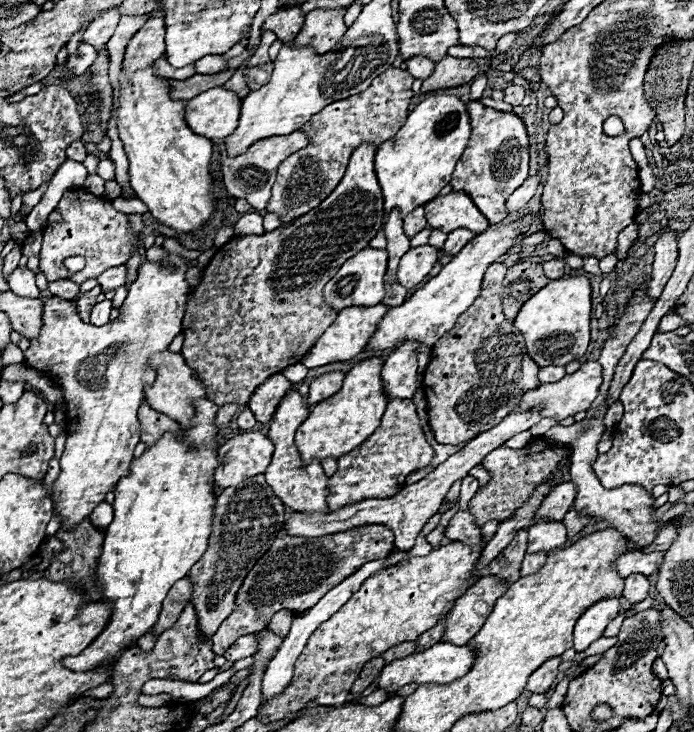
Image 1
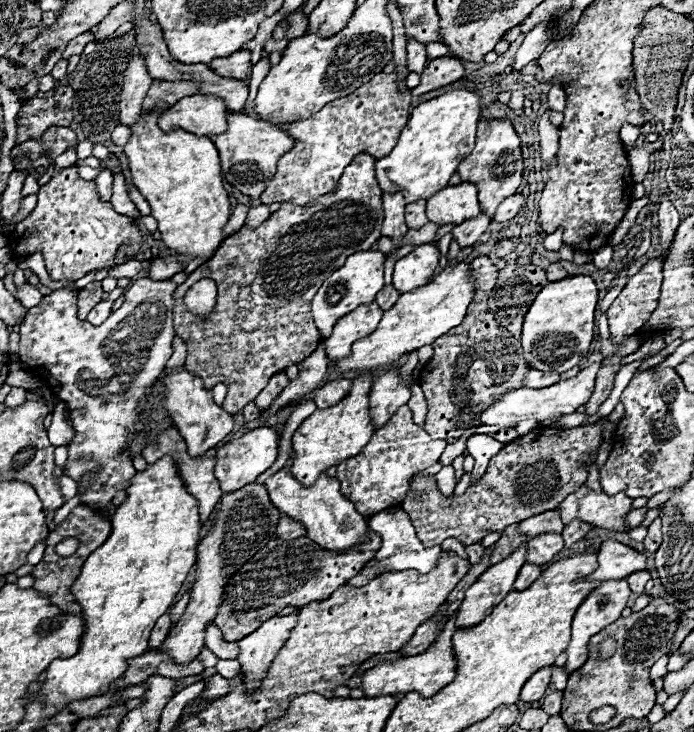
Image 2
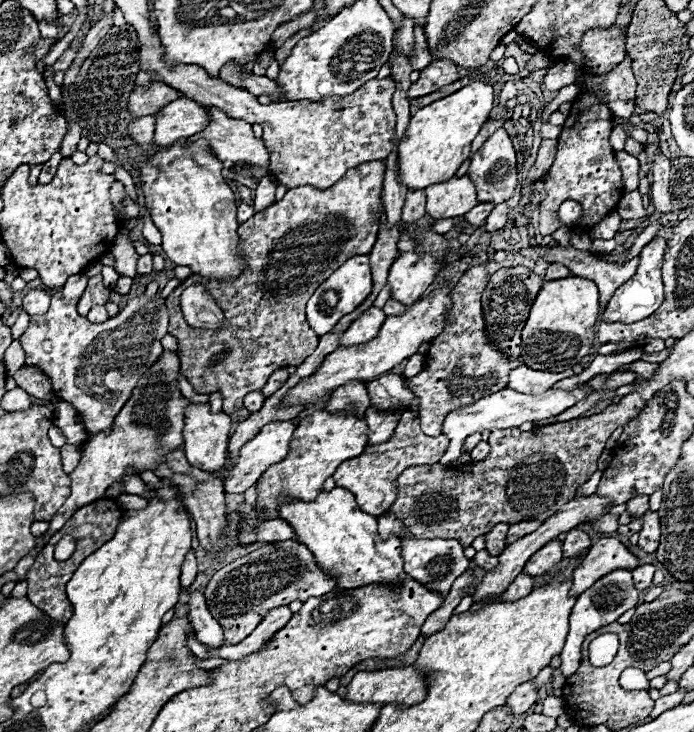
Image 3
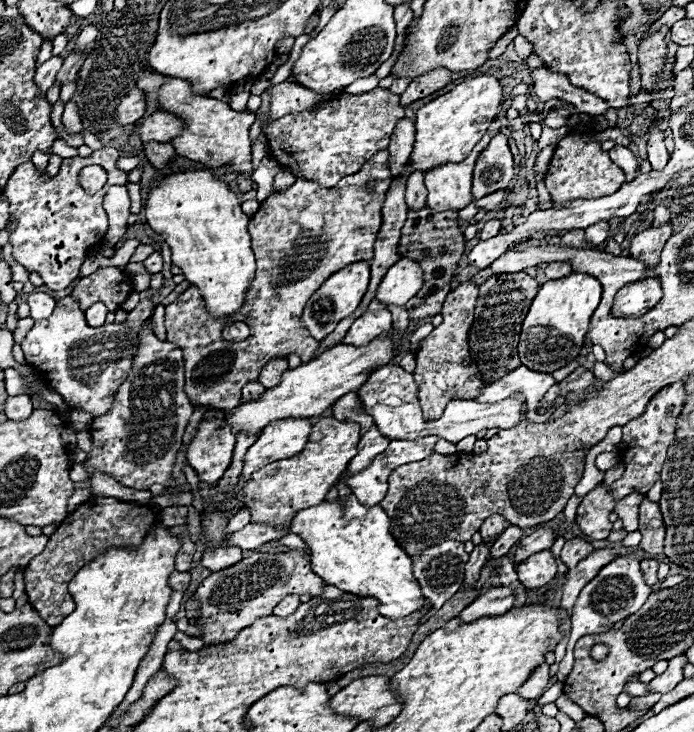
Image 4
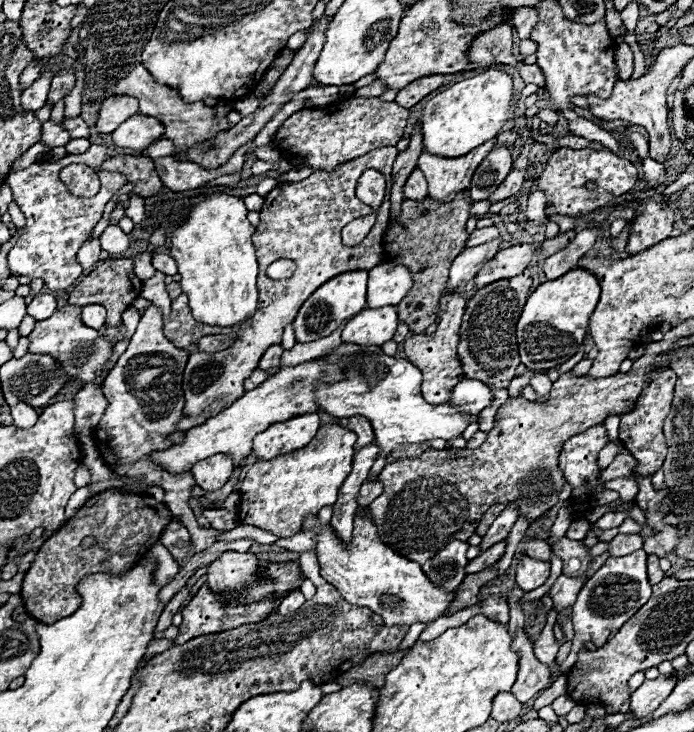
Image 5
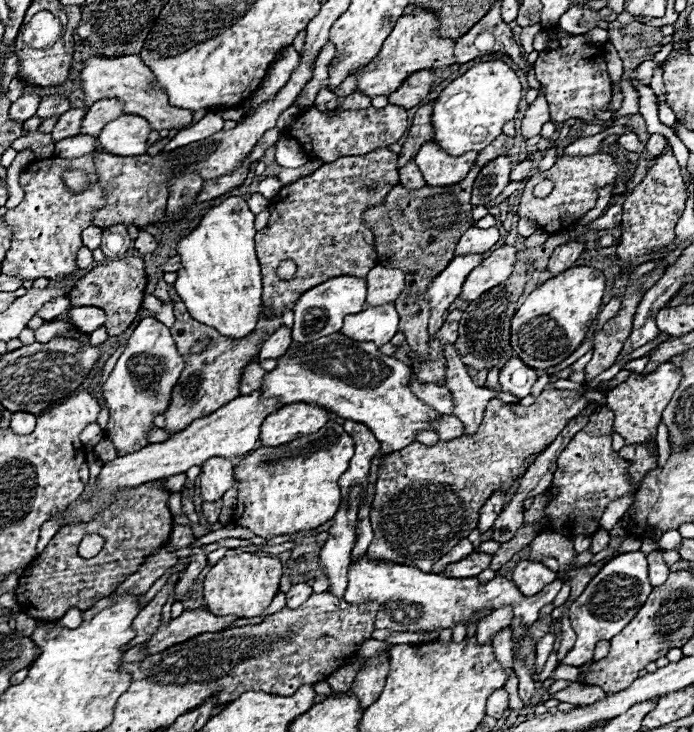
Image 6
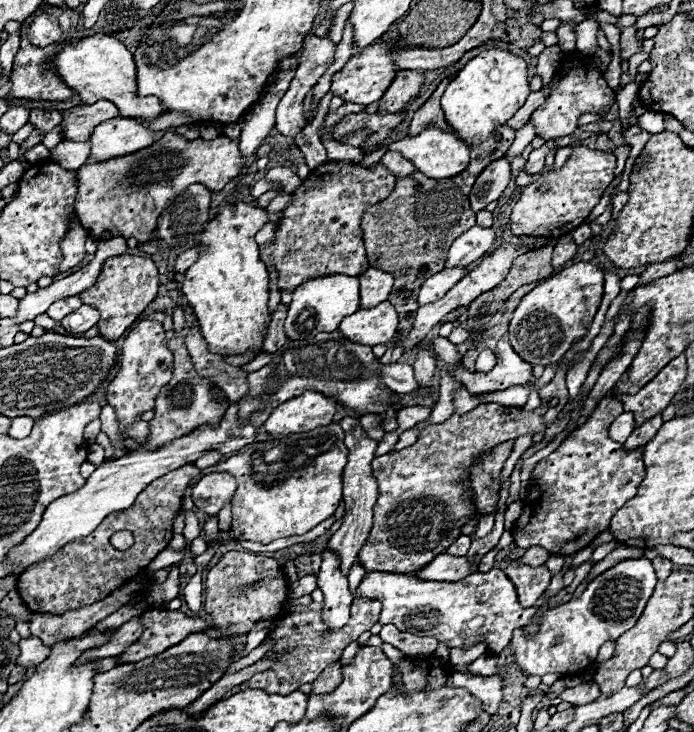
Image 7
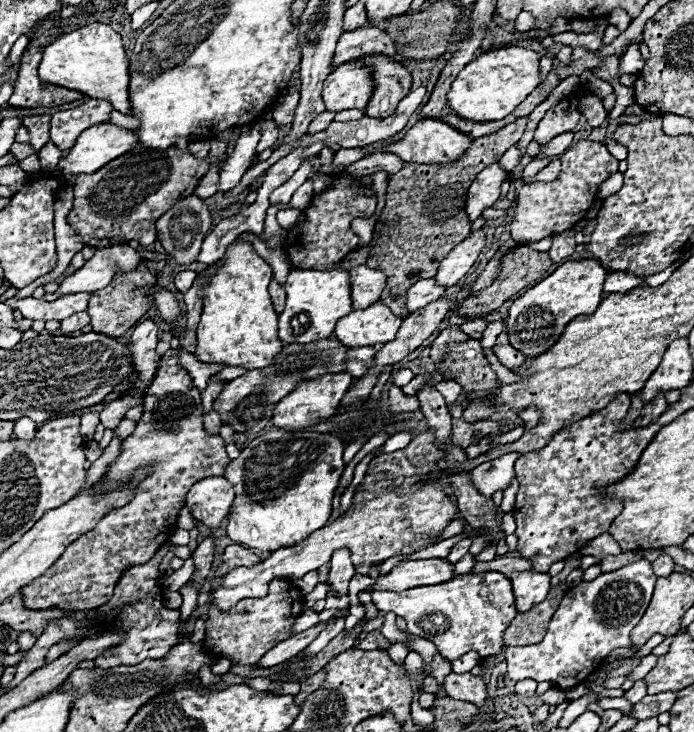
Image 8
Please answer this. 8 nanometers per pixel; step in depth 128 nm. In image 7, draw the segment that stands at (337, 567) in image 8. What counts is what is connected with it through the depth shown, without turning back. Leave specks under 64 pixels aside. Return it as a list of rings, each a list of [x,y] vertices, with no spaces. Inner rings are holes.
[[[342,418],[338,422],[346,434],[344,444],[348,446],[350,454],[348,454],[348,464],[344,468],[342,474],[342,484],[344,484],[344,504],[346,504],[346,516],[344,522],[340,526],[338,532],[334,532],[328,540],[328,550],[334,552],[340,558],[340,570],[342,574],[348,574],[348,570],[352,568],[352,564],[356,562],[356,556],[370,532],[370,524],[372,524],[372,506],[376,504],[376,494],[378,494],[378,486],[376,480],[370,476],[370,462],[374,460],[374,452],[376,452],[376,440],[368,438],[366,432],[362,430],[360,422],[356,418]]]

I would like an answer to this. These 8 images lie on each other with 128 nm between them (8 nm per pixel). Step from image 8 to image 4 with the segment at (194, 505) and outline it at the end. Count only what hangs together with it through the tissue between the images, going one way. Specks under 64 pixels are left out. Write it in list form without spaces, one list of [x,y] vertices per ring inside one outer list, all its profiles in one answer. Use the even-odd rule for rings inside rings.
[[[220,418],[200,422],[196,434],[188,444],[188,462],[202,482],[216,484],[230,466],[236,436],[222,428]]]

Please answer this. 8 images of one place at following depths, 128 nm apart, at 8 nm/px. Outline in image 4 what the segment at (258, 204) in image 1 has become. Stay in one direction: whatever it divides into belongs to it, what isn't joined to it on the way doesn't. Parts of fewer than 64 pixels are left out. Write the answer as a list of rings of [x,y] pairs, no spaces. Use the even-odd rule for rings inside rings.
[[[164,78],[162,86],[158,90],[158,110],[164,110],[168,114],[180,116],[184,122],[182,136],[176,136],[170,140],[174,150],[188,158],[212,168],[226,168],[228,172],[240,172],[246,178],[252,176],[252,164],[250,164],[250,126],[254,122],[252,114],[246,112],[234,112],[228,104],[208,98],[208,96],[192,96],[192,88],[186,80],[180,78]]]

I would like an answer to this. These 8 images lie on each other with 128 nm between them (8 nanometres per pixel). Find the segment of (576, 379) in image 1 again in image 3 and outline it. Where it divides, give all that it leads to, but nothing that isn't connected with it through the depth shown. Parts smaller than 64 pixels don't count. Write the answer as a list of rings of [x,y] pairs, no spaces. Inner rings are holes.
[[[578,386],[576,390],[564,392],[564,390],[548,390],[544,394],[538,396],[530,396],[530,394],[520,394],[516,390],[504,388],[500,392],[494,392],[474,404],[468,406],[460,406],[452,412],[448,412],[444,424],[442,424],[442,434],[446,434],[449,439],[449,445],[440,459],[440,464],[448,465],[454,463],[461,455],[462,444],[464,440],[474,434],[474,432],[482,432],[482,430],[494,430],[494,428],[518,428],[524,422],[538,422],[556,414],[562,414],[564,410],[568,410],[570,406],[574,406],[578,400],[582,400],[586,396],[586,392],[582,390],[582,386]]]

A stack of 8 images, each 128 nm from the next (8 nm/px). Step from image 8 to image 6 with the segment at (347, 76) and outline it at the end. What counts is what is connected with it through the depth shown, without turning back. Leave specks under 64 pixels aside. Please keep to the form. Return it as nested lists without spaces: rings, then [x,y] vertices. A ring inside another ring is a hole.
[[[414,8],[412,14],[402,16],[390,36],[386,38],[384,46],[376,54],[372,62],[368,62],[364,68],[358,68],[358,72],[352,72],[350,76],[356,78],[356,90],[366,94],[368,98],[374,96],[388,96],[402,84],[402,80],[416,70],[432,70],[432,68],[446,68],[454,64],[452,50],[454,40],[442,40],[436,36],[434,28],[438,28],[438,16],[432,12],[426,12],[422,8]]]

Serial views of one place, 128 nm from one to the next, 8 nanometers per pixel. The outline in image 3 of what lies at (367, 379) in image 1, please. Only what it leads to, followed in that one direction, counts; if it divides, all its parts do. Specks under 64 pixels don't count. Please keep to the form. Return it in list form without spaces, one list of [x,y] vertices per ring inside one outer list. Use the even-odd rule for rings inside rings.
[[[316,410],[308,418],[304,418],[292,440],[292,452],[278,464],[272,464],[256,482],[258,490],[258,518],[260,520],[276,520],[280,518],[280,500],[282,498],[294,498],[294,500],[316,500],[316,496],[322,492],[324,482],[336,472],[336,468],[350,460],[356,458],[364,452],[368,440],[368,428],[364,420],[358,420],[352,412],[342,412],[342,416],[334,416],[326,410]]]

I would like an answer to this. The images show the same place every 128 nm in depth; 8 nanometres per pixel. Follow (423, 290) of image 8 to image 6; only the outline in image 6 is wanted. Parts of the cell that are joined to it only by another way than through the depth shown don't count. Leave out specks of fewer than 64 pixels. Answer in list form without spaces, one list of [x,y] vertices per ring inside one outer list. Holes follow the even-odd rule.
[[[472,254],[472,256],[456,256],[440,276],[432,280],[432,284],[426,288],[426,294],[430,298],[430,318],[428,324],[429,336],[434,338],[444,322],[446,308],[456,300],[460,294],[460,288],[470,274],[472,268],[476,268],[486,256],[484,254]],[[446,344],[446,388],[452,394],[454,400],[454,410],[452,414],[456,414],[468,432],[476,432],[478,424],[482,420],[482,412],[488,404],[488,400],[498,398],[505,403],[517,404],[520,399],[506,392],[493,392],[488,388],[480,388],[476,386],[468,372],[466,366],[460,360],[458,350],[454,348],[454,344]]]

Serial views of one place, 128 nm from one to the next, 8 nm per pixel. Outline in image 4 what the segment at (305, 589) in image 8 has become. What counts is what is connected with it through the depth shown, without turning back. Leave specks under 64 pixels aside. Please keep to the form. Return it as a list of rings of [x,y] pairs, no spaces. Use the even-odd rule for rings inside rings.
[[[290,594],[290,596],[286,596],[286,598],[274,608],[274,614],[276,614],[276,616],[288,616],[288,614],[292,614],[298,606],[300,606],[300,596]]]

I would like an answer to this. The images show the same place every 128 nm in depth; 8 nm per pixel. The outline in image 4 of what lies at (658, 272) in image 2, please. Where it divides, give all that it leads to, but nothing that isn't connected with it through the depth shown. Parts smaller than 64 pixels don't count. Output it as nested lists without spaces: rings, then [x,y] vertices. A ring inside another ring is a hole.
[[[670,222],[662,226],[648,226],[630,240],[630,256],[646,262],[648,266],[654,266],[658,264],[658,256],[670,236],[672,236]],[[654,278],[640,280],[638,284],[627,284],[622,287],[622,292],[618,292],[612,312],[614,316],[626,318],[642,316],[660,300],[660,296],[662,296],[660,284]]]

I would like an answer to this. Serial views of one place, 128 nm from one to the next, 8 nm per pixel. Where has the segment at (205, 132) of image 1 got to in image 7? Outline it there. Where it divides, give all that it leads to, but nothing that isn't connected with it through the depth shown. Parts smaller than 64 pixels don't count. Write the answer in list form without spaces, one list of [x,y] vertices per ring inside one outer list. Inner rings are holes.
[[[112,118],[94,128],[90,134],[90,156],[88,162],[104,162],[110,158],[126,156],[130,152],[142,150],[154,144],[164,132],[154,132],[144,128],[134,118]]]

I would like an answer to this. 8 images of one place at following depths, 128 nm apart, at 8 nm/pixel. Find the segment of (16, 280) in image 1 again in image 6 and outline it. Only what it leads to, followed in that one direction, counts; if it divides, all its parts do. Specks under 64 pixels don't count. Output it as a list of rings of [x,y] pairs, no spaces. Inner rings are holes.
[[[68,296],[54,298],[54,300],[50,300],[50,302],[44,304],[44,308],[38,312],[38,316],[44,318],[44,320],[56,320],[56,318],[62,318],[68,312],[68,308],[72,308]]]

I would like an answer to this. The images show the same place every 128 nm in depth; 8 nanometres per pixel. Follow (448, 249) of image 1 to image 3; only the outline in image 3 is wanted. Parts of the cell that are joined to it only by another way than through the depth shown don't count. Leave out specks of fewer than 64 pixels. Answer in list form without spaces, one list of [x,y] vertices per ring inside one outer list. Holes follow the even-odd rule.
[[[480,202],[480,204],[476,204],[470,212],[466,212],[466,216],[464,216],[464,220],[470,224],[470,226],[476,226],[476,228],[480,228],[482,224],[484,224],[484,220],[486,220],[486,216],[488,216],[488,212],[494,208],[494,204],[492,202]]]

